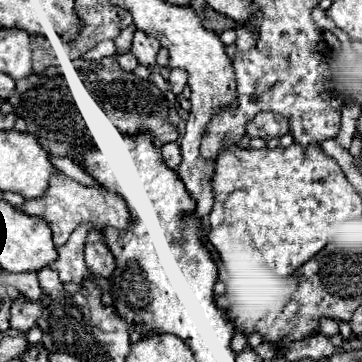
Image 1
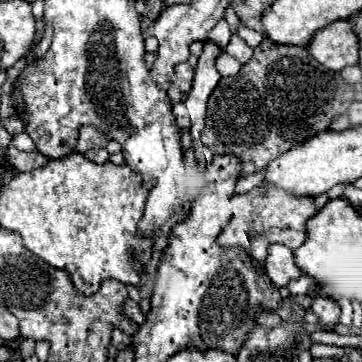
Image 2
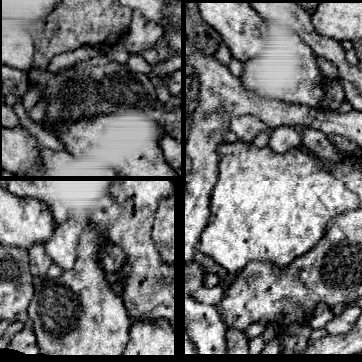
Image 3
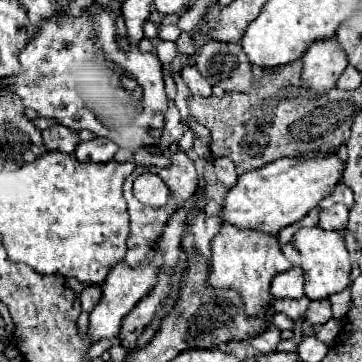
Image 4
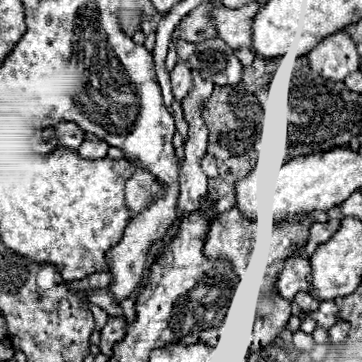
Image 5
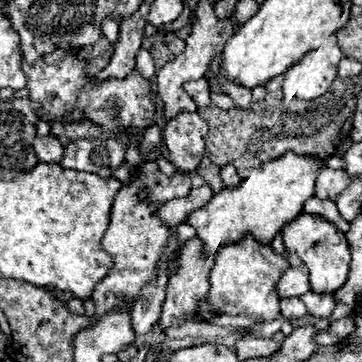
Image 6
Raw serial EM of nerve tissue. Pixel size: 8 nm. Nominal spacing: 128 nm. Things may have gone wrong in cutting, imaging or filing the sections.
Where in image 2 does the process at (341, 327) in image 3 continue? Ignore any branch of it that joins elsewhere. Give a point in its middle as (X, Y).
(5, 325)

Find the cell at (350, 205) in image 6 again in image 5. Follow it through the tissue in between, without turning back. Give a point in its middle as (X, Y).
(321, 233)

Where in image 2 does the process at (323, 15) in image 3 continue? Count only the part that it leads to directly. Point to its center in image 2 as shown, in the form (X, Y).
(3, 35)

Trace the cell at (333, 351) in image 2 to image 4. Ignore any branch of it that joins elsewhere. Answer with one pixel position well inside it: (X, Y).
(311, 351)

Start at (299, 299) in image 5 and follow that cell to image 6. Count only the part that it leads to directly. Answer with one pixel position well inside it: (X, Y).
(292, 309)

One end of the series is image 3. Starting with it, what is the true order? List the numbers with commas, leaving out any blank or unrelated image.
3, 1, 2, 5, 4, 6

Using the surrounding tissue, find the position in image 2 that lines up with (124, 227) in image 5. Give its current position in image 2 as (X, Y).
(136, 237)

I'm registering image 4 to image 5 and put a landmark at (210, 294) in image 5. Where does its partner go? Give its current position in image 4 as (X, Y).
(221, 298)

